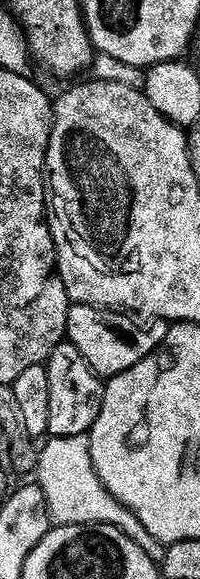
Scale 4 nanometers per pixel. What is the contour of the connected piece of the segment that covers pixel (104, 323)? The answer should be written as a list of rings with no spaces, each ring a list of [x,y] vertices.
[[[72,305],[67,317],[66,341],[72,342],[85,356],[95,373],[104,380],[116,378],[121,372],[129,372],[133,364],[141,364],[165,340],[168,323],[161,318],[151,318],[148,326],[138,326],[127,312],[108,310],[102,306]]]

